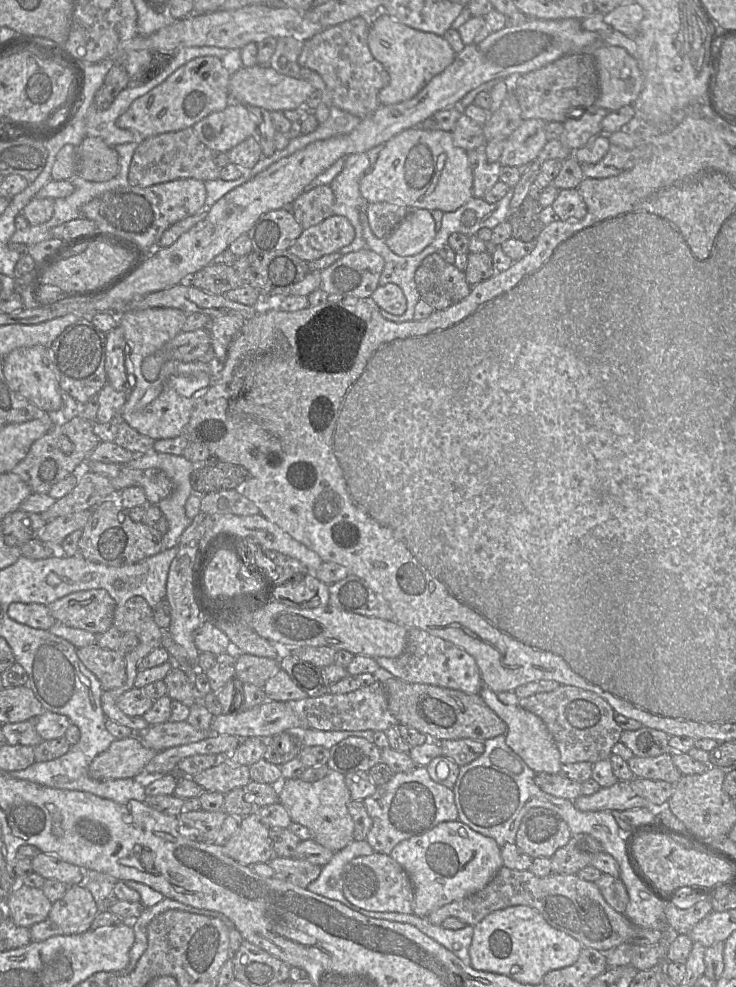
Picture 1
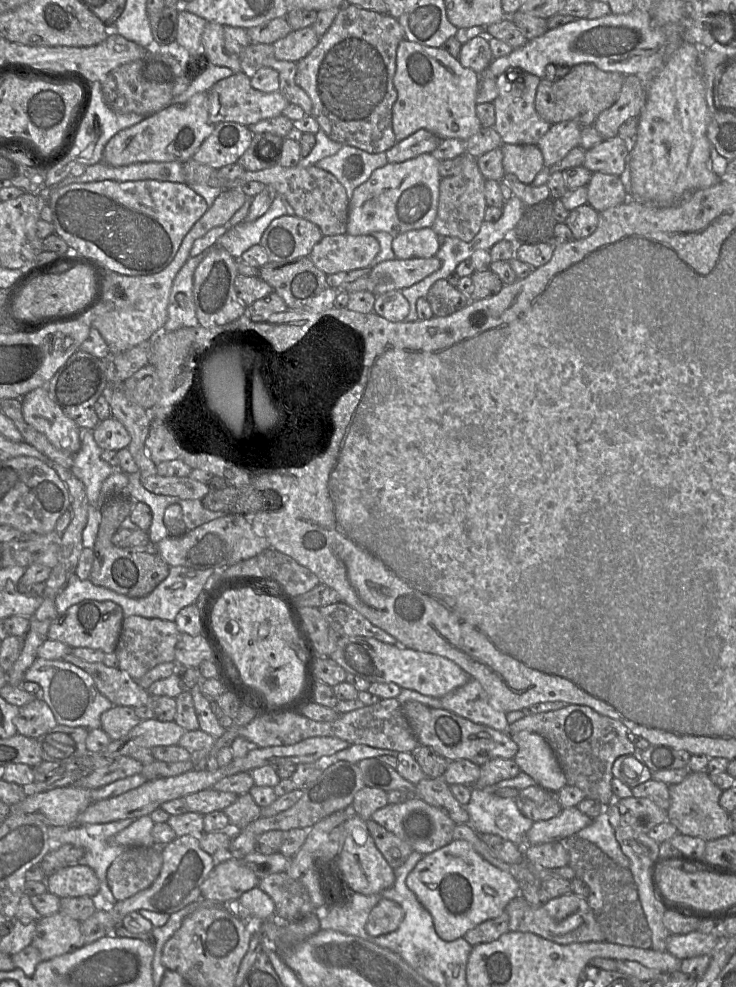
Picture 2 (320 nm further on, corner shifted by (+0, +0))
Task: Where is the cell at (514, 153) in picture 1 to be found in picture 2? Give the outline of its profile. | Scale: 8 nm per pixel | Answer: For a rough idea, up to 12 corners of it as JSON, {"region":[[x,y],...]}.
{"region":[[574,121],[550,127],[537,144],[545,168],[579,147]]}

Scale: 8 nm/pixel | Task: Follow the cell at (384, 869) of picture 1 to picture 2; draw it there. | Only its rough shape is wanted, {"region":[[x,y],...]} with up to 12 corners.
{"region":[[382,898],[369,913],[372,937],[394,932],[405,912]]}

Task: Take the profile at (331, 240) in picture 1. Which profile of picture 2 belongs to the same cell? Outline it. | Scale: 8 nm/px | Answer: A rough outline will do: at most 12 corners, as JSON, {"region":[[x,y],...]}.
{"region":[[372,235],[323,236],[309,258],[330,275],[367,267]]}

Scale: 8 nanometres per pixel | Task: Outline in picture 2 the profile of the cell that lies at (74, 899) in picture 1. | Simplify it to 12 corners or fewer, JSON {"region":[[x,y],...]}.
{"region":[[60,911],[41,917],[31,945],[42,960],[85,945]]}

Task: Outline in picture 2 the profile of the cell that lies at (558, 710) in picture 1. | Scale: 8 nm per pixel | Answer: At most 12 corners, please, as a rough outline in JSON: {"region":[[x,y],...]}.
{"region":[[585,705],[509,725],[542,736],[567,784],[603,806],[638,755],[623,723]]}

